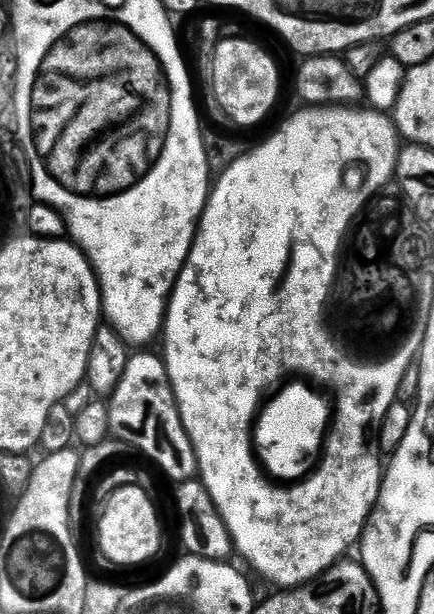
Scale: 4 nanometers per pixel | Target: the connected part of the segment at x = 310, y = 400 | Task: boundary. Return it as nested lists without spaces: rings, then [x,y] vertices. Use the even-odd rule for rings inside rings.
[[[305,107],[302,113],[294,115],[290,121],[285,121],[258,149],[250,148],[231,167],[227,167],[225,173],[216,178],[212,186],[209,201],[205,204],[205,212],[201,214],[201,220],[197,226],[197,235],[193,239],[193,246],[189,257],[185,260],[185,266],[177,275],[177,284],[174,285],[172,294],[167,302],[165,324],[163,326],[163,338],[165,337],[165,353],[163,360],[165,370],[169,373],[169,382],[173,385],[173,394],[177,400],[177,406],[183,419],[183,427],[191,439],[193,449],[197,452],[197,467],[199,480],[207,487],[223,523],[233,540],[234,550],[258,573],[266,577],[271,584],[277,585],[282,590],[295,589],[298,585],[307,585],[317,580],[332,565],[346,556],[349,548],[360,542],[369,523],[369,516],[378,508],[381,499],[381,482],[383,480],[383,450],[381,448],[381,424],[385,422],[387,411],[393,401],[399,397],[399,383],[405,370],[406,358],[394,359],[382,370],[369,368],[361,369],[361,377],[357,377],[359,385],[355,385],[355,397],[345,399],[347,405],[353,405],[353,409],[339,409],[339,387],[333,380],[325,381],[313,373],[305,373],[305,369],[288,369],[286,373],[280,373],[277,381],[263,387],[263,375],[269,373],[271,357],[279,355],[279,347],[289,345],[289,341],[303,341],[307,337],[319,337],[321,323],[319,315],[325,302],[331,299],[335,289],[335,277],[339,275],[333,258],[336,254],[337,243],[340,241],[346,221],[353,221],[353,212],[357,211],[357,205],[373,193],[373,189],[384,187],[394,180],[397,171],[397,154],[399,152],[399,134],[397,126],[384,112],[374,111],[364,107]],[[274,397],[274,401],[266,407],[254,421],[243,421],[243,413],[255,413],[255,402],[260,399]],[[239,425],[253,425],[251,433],[245,433],[245,441],[251,441],[249,455],[247,449],[239,447]]]

